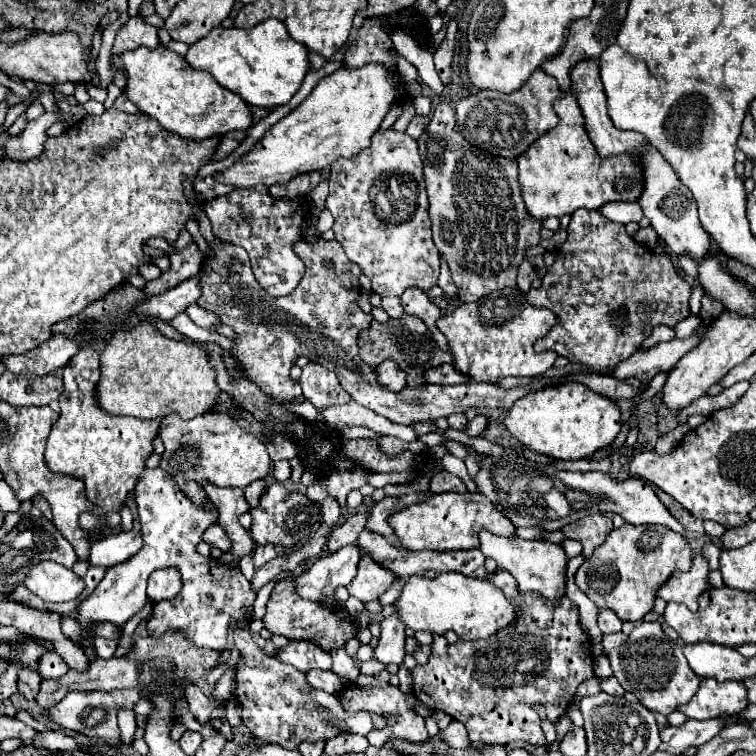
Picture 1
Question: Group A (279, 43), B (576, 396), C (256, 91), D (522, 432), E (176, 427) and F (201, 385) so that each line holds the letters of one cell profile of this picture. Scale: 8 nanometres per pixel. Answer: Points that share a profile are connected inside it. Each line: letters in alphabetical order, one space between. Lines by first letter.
A C
B D
E
F

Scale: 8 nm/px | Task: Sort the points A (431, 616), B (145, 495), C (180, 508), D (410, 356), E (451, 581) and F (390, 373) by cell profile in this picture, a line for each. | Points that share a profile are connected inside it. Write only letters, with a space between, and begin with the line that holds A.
A E
B C
D
F

